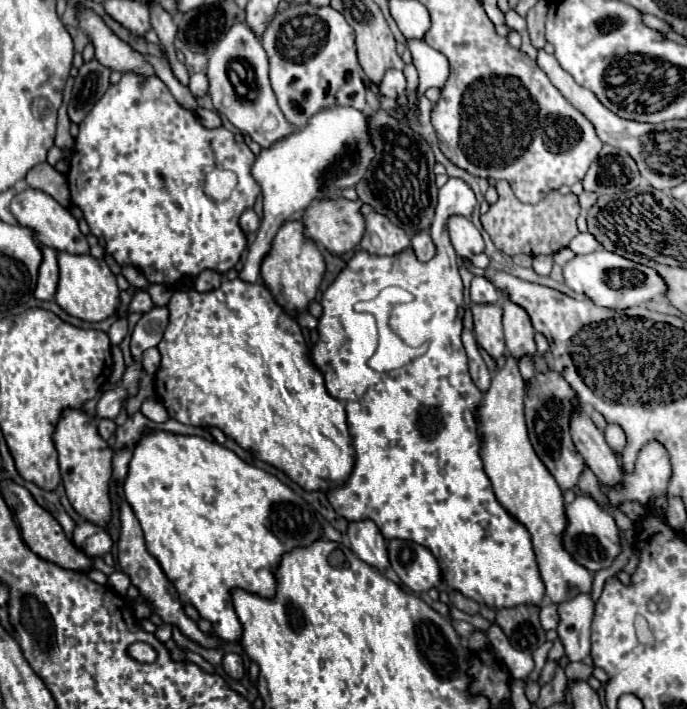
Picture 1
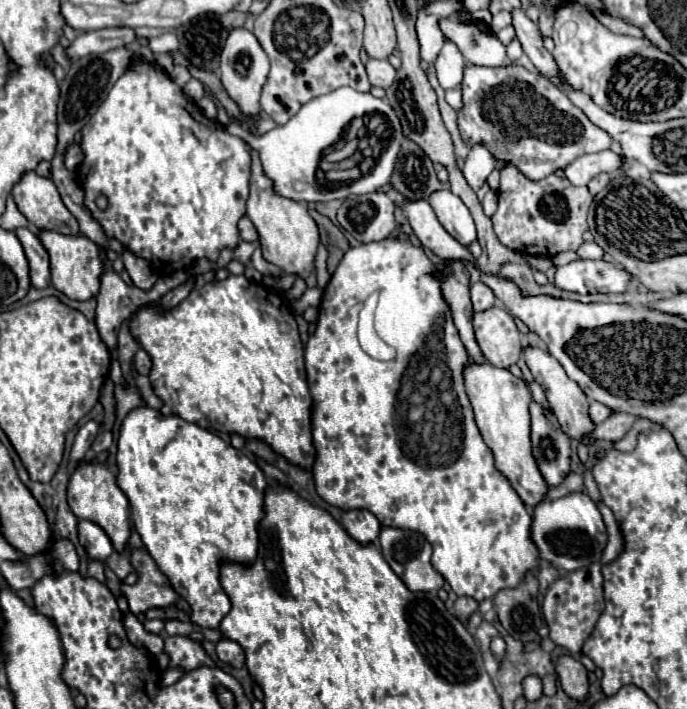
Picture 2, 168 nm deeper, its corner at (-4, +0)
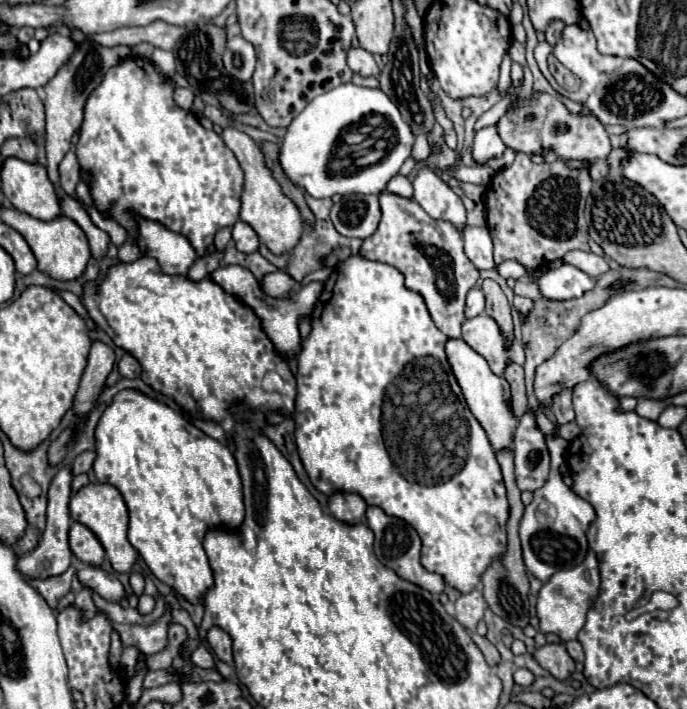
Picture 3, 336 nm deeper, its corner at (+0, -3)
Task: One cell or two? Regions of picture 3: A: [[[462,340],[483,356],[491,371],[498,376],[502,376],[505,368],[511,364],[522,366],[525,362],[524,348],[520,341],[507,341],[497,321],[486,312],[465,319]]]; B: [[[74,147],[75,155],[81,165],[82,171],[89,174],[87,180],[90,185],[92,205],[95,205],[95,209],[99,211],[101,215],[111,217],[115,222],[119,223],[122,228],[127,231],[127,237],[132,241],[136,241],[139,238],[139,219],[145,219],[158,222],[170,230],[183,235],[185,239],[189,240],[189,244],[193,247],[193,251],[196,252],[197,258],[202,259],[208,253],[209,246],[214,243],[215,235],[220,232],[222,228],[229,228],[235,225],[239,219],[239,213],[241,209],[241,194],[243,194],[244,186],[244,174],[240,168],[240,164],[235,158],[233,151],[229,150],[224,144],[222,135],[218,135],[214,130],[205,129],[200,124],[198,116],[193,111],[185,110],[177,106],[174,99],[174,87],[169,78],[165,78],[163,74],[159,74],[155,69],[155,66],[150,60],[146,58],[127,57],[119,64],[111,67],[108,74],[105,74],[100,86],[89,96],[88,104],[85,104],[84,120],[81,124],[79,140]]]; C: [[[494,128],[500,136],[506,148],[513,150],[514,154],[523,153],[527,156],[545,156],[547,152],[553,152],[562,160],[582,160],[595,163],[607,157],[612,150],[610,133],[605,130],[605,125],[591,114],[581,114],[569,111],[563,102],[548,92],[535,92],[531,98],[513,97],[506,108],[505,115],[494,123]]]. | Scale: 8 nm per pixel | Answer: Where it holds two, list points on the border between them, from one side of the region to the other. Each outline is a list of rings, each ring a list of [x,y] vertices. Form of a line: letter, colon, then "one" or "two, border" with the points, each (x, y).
A: one
B: one
C: one

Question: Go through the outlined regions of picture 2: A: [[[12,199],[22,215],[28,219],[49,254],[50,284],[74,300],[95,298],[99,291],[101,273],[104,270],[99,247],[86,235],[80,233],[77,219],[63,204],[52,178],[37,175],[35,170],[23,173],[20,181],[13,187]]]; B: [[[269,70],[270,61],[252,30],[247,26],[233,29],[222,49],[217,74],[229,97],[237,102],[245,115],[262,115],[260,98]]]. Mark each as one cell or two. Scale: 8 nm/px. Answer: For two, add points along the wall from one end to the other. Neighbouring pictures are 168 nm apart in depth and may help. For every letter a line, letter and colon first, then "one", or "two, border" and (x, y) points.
A: two, border (36, 231), (48, 228), (64, 234), (79, 233)
B: one

